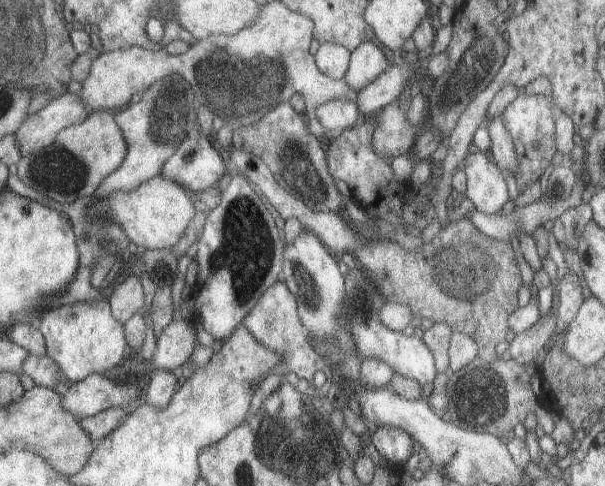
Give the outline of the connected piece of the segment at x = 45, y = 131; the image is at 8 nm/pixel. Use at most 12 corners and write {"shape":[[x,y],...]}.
{"shape":[[80,93],[52,99],[16,133],[24,157],[94,115]]}

